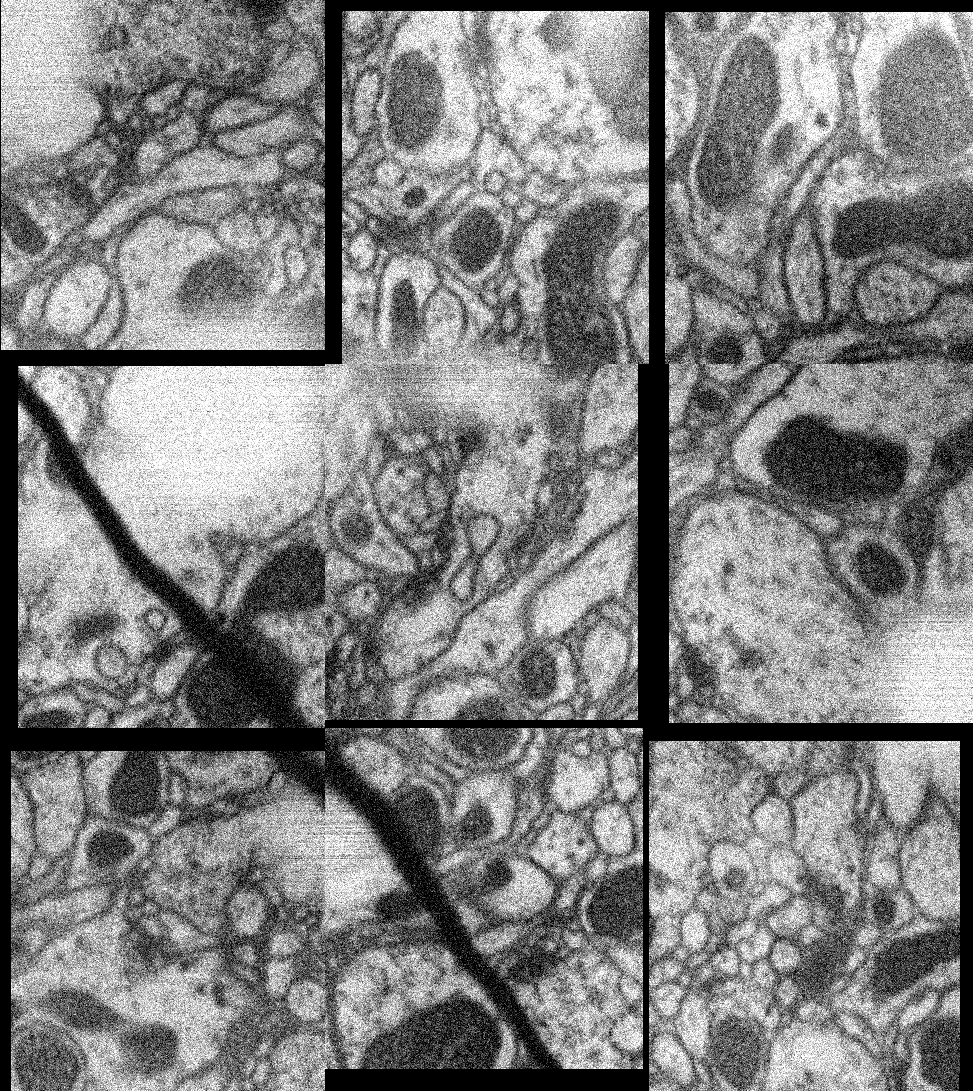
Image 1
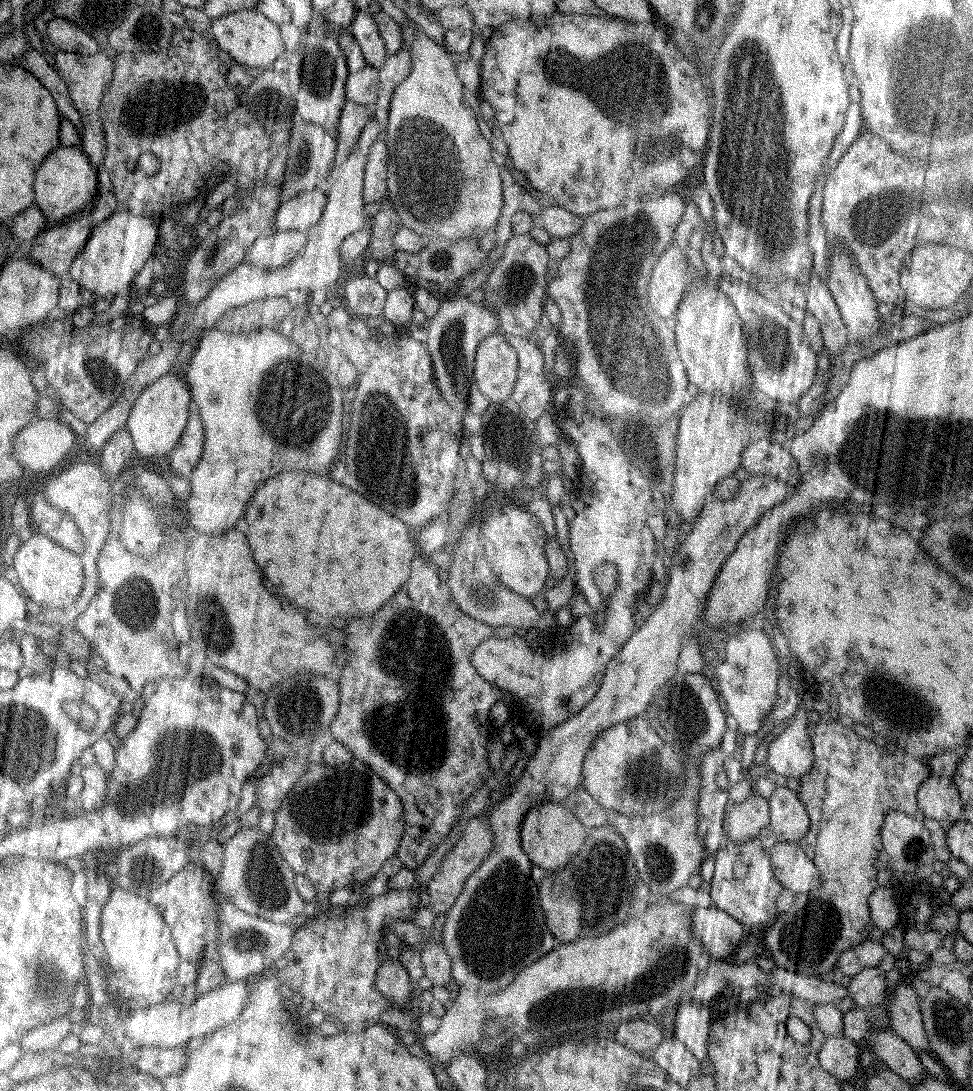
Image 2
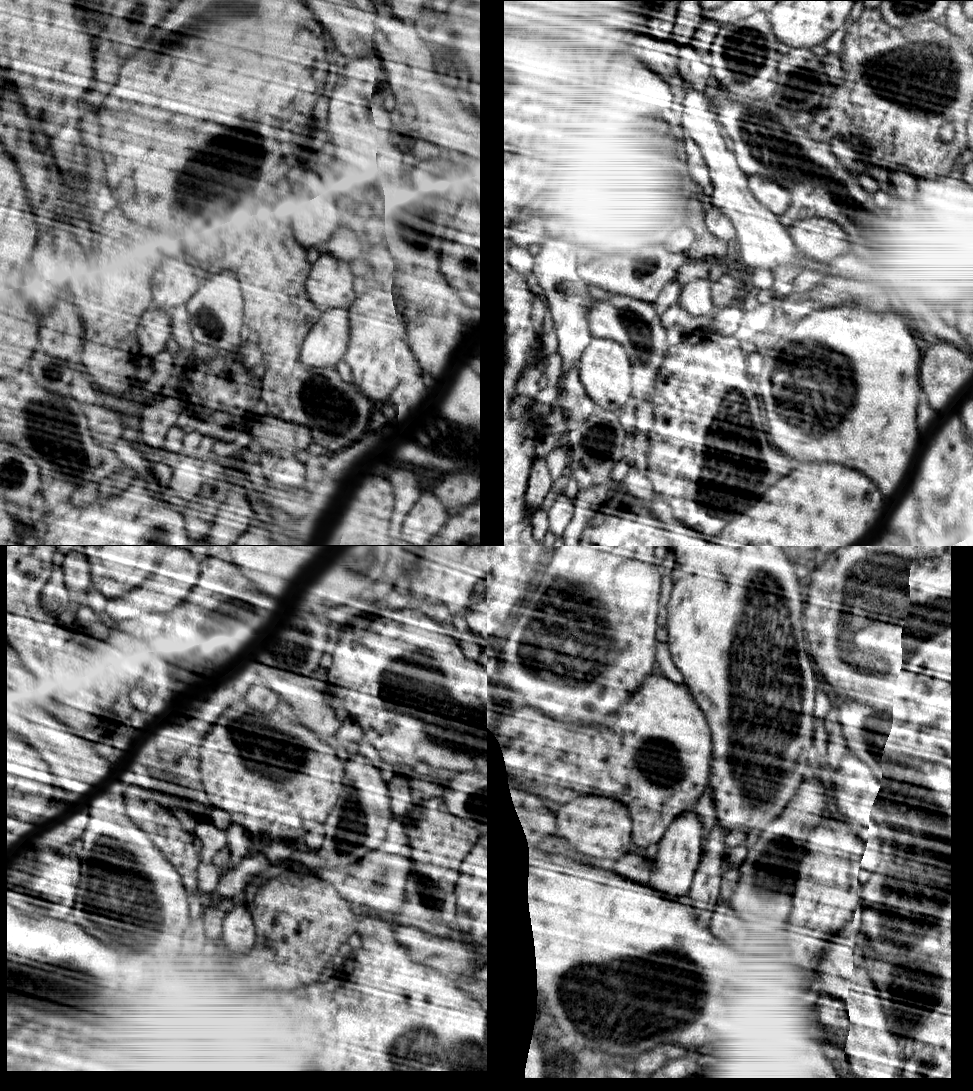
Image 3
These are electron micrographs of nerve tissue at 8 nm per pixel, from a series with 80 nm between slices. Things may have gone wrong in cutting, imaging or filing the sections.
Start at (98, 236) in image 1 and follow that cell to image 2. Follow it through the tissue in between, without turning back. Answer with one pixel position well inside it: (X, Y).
(319, 265)

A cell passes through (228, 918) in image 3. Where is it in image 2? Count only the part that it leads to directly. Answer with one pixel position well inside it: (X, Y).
(394, 982)

